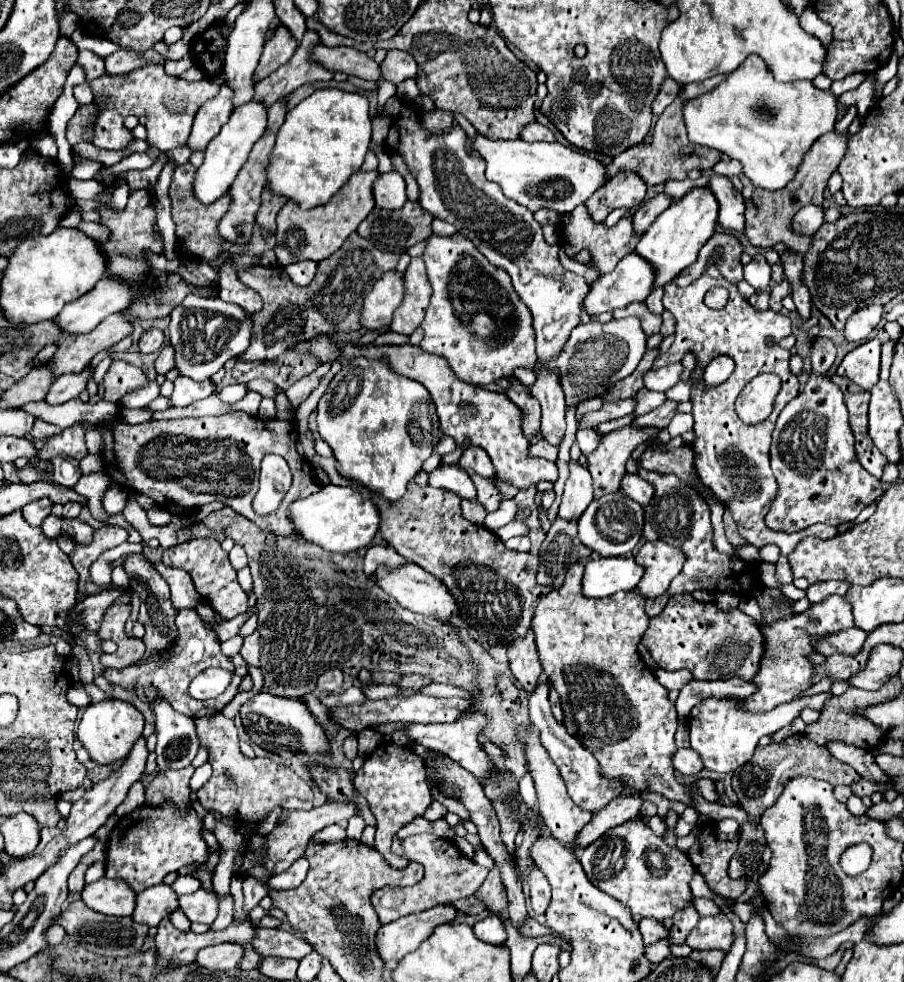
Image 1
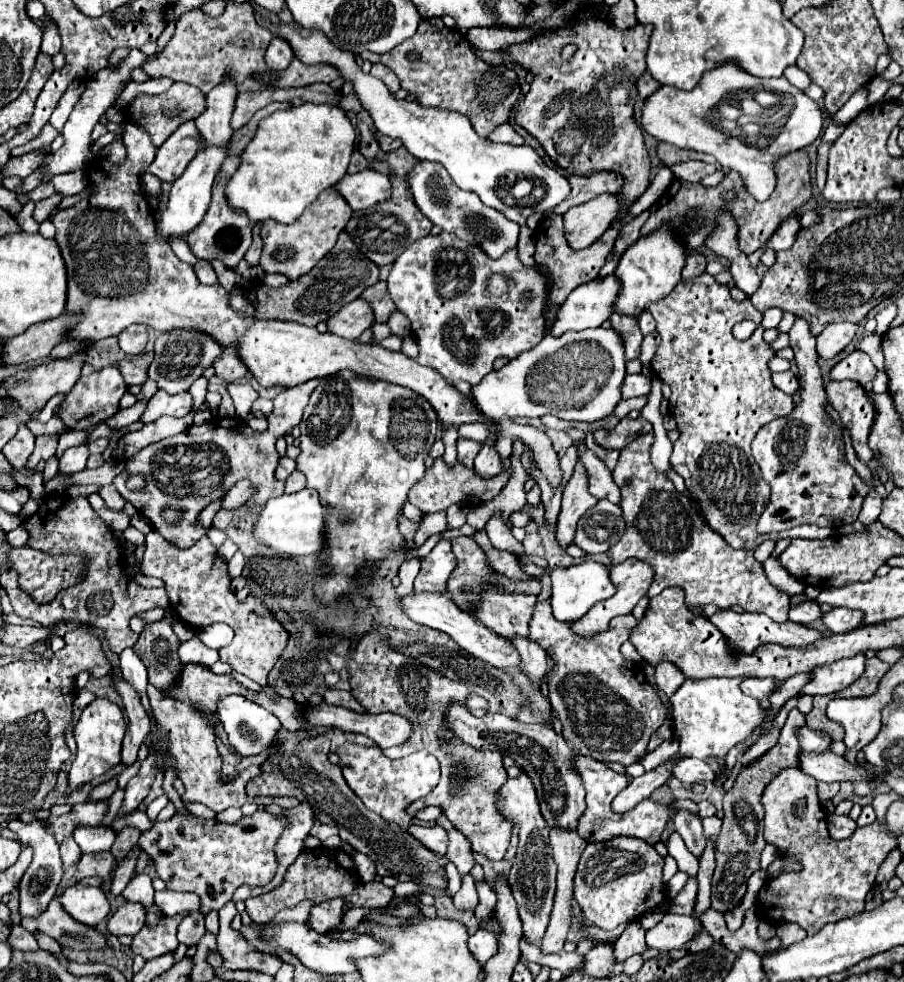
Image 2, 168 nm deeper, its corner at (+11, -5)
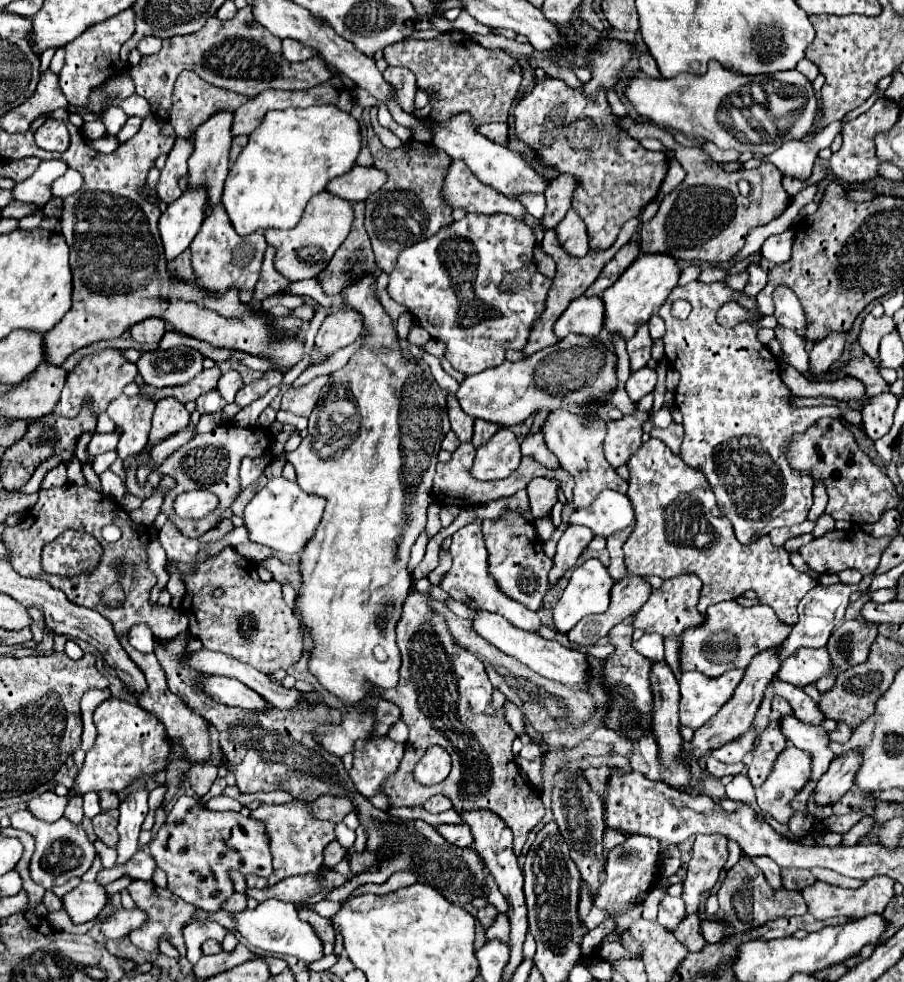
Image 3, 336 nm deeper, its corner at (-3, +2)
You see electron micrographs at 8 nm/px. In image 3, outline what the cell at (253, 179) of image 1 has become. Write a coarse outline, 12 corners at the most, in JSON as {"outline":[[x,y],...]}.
{"outline":[[219,203],[191,243],[197,285],[253,297],[267,249]]}

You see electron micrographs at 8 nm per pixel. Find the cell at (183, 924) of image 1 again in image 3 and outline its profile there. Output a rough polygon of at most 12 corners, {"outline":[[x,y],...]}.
{"outline":[[151,881],[129,885],[149,921],[129,935],[133,945],[161,953],[163,939],[187,951],[183,929],[197,907]]}

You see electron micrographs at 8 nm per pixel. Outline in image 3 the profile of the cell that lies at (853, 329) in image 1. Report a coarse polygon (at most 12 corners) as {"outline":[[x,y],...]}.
{"outline":[[833,331],[809,351],[813,375],[823,375],[843,353],[845,331]]}

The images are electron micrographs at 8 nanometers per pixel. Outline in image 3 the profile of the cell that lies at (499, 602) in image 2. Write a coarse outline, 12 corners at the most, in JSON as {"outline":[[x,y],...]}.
{"outline":[[515,513],[483,521],[489,575],[539,611],[553,561]]}

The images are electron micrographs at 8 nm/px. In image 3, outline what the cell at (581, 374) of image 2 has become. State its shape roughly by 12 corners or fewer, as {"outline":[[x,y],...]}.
{"outline":[[587,335],[469,375],[461,409],[503,427],[587,411],[617,355]]}

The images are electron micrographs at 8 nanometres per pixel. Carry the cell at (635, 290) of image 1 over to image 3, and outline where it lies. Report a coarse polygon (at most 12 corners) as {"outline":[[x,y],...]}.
{"outline":[[577,297],[555,323],[569,333],[599,335],[605,325],[601,297]]}

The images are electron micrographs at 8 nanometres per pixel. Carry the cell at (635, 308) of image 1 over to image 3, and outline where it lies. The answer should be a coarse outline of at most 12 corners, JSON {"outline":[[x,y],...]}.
{"outline":[[647,323],[627,339],[631,371],[647,365],[653,339]]}

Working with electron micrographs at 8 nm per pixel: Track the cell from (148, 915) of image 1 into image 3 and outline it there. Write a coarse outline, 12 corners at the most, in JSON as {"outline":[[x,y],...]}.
{"outline":[[119,909],[101,923],[107,939],[127,937],[143,927],[147,913]]}

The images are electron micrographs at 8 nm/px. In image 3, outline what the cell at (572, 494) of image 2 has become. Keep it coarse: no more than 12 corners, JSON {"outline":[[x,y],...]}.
{"outline":[[583,525],[567,527],[557,541],[551,583],[577,563],[593,539]]}

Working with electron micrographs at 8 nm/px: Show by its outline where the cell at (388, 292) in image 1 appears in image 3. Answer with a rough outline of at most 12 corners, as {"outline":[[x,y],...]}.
{"outline":[[355,311],[325,317],[315,337],[323,355],[333,355],[363,333]]}

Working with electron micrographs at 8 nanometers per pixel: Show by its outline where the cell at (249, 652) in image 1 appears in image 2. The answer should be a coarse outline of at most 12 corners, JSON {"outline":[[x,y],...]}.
{"outline":[[155,530],[143,574],[201,630],[229,624],[219,660],[265,686],[289,632],[255,596],[237,600],[207,536],[187,550]]}

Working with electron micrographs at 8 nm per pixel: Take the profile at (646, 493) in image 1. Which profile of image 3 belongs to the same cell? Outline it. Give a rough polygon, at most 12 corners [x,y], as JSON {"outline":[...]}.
{"outline":[[553,411],[547,447],[575,479],[573,507],[627,481],[603,457],[603,417]]}

